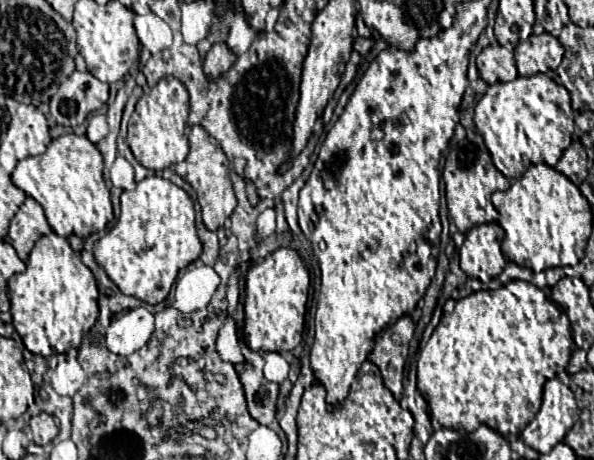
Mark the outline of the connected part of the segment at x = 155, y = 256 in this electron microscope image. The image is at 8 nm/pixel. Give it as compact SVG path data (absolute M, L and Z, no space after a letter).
M147 176L135 186L135 190L121 194L121 216L117 224L99 242L95 242L93 248L97 264L105 268L105 272L119 286L119 290L123 294L141 298L147 304L163 302L171 292L171 286L175 284L179 270L195 262L201 256L201 252L203 246L195 230L195 208L189 194L161 176Z

